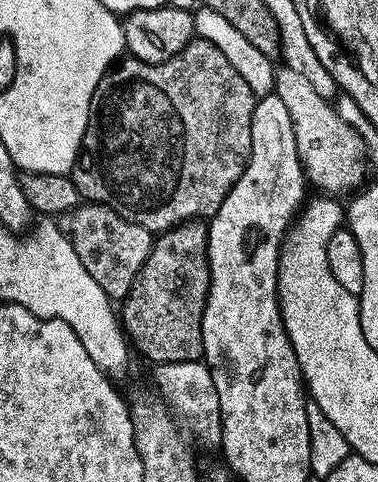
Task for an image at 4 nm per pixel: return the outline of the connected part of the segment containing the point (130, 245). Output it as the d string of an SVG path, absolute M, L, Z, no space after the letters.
M90 202L59 216L58 226L70 245L74 245L74 253L78 253L82 265L86 265L86 273L102 285L109 299L123 301L132 294L138 273L142 273L146 261L150 261L154 242L151 231L118 217L114 209Z

